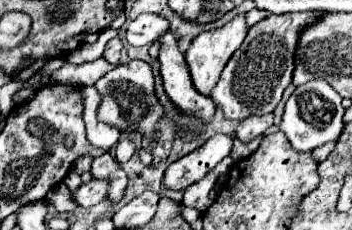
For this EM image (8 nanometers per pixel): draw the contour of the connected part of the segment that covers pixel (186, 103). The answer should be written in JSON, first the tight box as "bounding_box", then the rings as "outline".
{"bounding_box":[160,31,214,121],"outline":[[[172,31],[160,37],[160,73],[164,79],[164,87],[168,97],[186,113],[194,113],[202,121],[208,121],[214,115],[214,103],[208,95],[202,95],[194,89],[192,77],[188,73],[188,65],[184,61],[182,51],[178,49],[178,39]]]}

